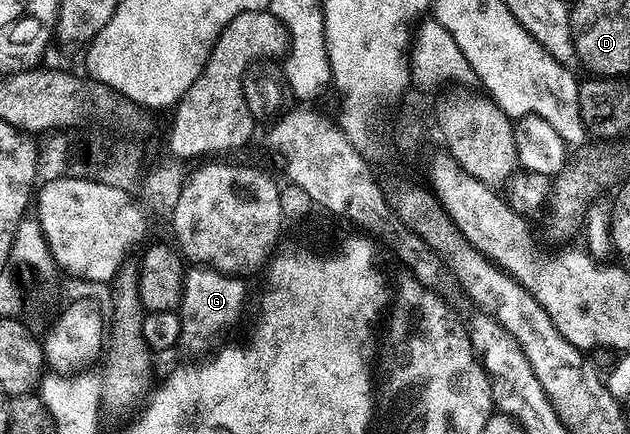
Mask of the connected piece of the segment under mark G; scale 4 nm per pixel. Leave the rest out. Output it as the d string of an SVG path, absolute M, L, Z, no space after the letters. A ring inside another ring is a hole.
M192 269L187 272L180 314L183 340L189 343L190 339L192 350L213 352L223 342L222 334L237 325L246 307L246 287L242 283L245 282L239 276L227 275L225 271Z

